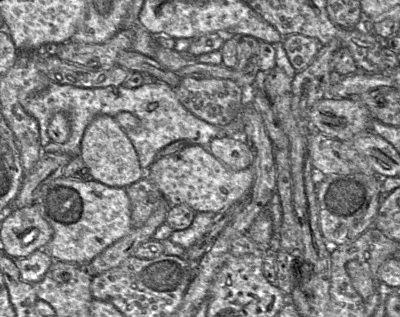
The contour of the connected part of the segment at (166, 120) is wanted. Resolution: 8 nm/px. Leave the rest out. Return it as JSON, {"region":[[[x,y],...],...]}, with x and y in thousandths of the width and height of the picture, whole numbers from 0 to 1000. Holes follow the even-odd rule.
{"region":[[[128,259],[105,290],[60,319],[63,350],[85,369],[98,397],[100,457],[108,479],[160,483],[178,495],[200,489],[203,442],[215,401],[245,363],[288,369],[300,353],[323,353],[353,382],[338,410],[313,410],[333,454],[355,533],[370,533],[390,502],[393,483],[443,442],[460,442],[473,457],[518,457],[555,423],[553,401],[523,391],[470,350],[445,315],[435,278],[413,259],[363,259],[343,278],[318,278],[308,265],[265,278],[203,278]],[[143,353],[168,363],[178,420],[160,451],[125,442],[118,404],[130,366]]]}

